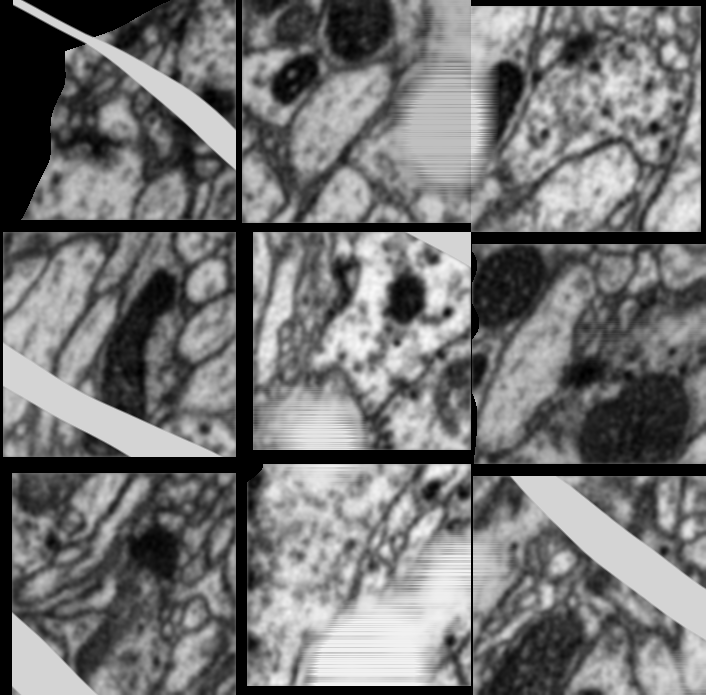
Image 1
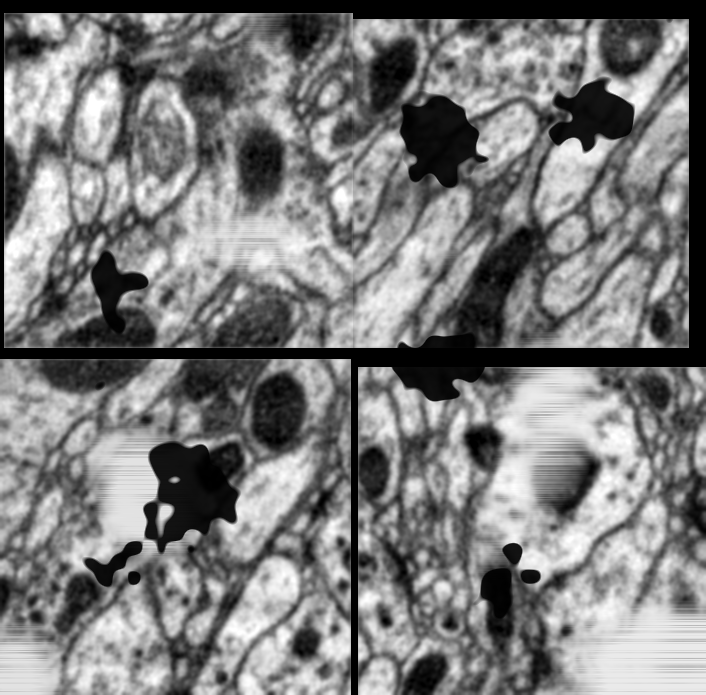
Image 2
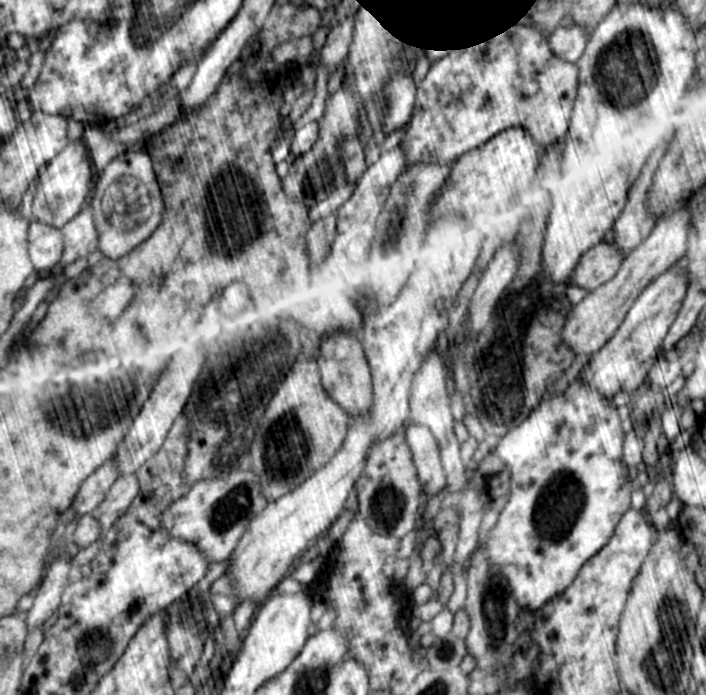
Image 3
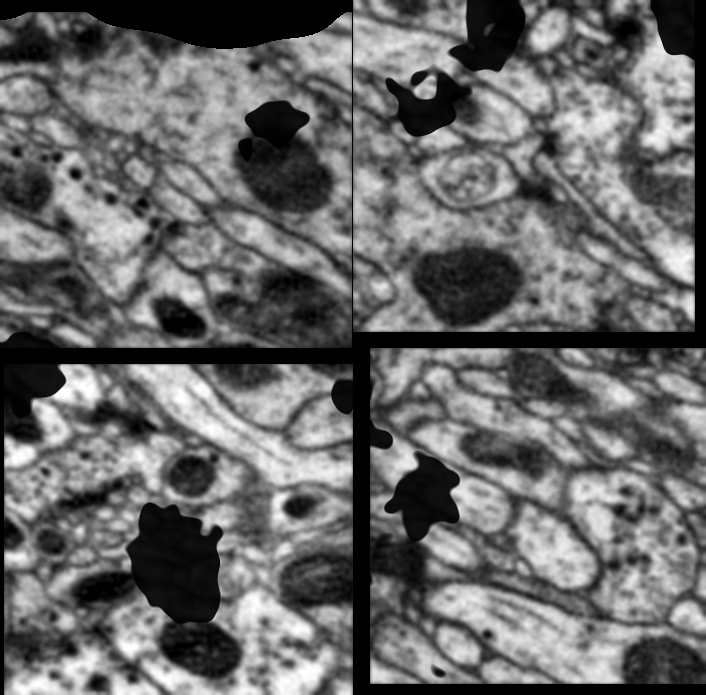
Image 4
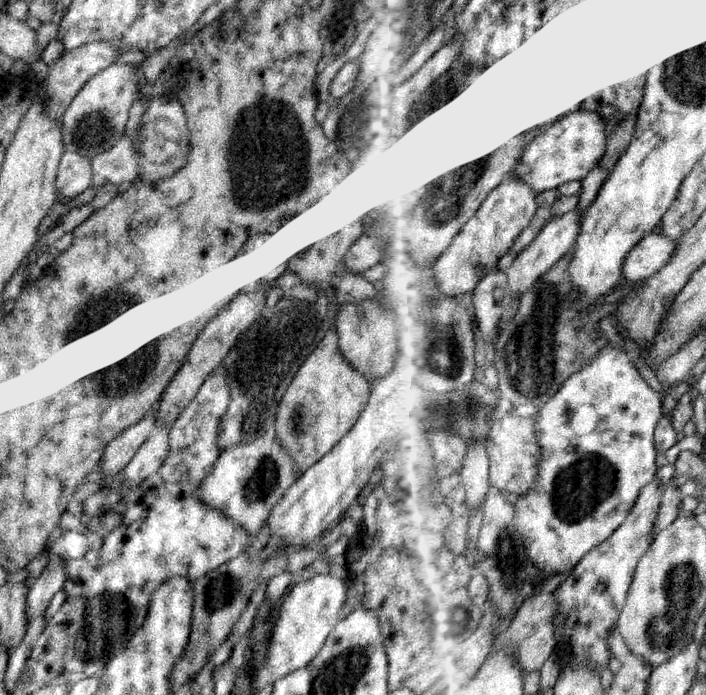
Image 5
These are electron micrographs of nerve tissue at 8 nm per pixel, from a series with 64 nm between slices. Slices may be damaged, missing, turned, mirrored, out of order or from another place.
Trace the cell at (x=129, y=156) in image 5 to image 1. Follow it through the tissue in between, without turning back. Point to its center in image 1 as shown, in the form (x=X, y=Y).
(x=647, y=276)

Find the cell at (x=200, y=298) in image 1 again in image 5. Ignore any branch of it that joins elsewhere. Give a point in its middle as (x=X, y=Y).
(x=654, y=252)

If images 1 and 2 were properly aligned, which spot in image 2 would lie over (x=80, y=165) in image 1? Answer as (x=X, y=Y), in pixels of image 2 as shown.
(x=14, y=69)

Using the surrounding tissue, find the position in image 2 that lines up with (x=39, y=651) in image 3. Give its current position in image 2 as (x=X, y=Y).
(x=27, y=592)

